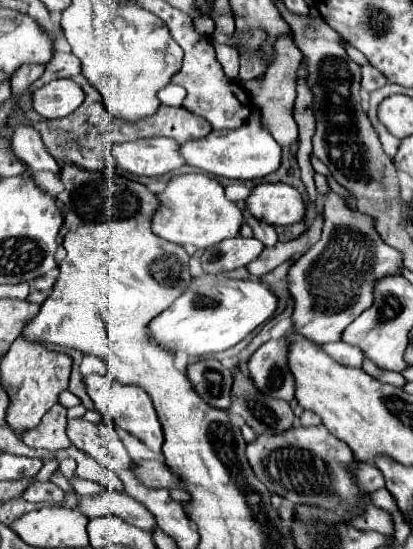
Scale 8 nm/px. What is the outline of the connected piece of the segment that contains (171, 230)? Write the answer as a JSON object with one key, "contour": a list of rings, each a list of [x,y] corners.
{"contour":[[[204,173],[174,177],[158,197],[162,205],[152,219],[152,231],[176,245],[192,245],[204,251],[222,239],[236,237],[244,221],[244,211],[224,195],[224,187],[216,179]]]}

